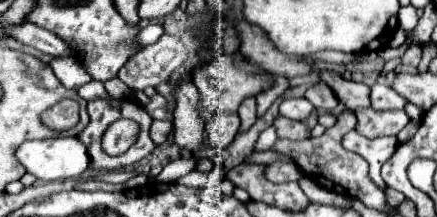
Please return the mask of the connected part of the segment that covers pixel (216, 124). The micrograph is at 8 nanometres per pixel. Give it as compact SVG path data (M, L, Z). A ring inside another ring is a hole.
M216 112L210 122L206 122L206 142L210 148L226 148L238 132L240 116L238 112Z

